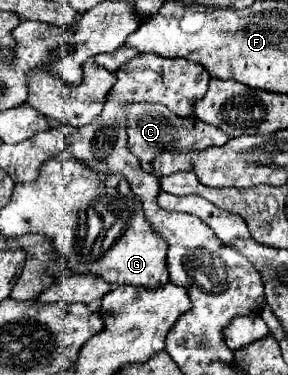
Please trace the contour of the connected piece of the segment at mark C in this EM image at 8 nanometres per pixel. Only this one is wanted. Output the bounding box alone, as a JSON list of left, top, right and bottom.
[128,103,230,171]

